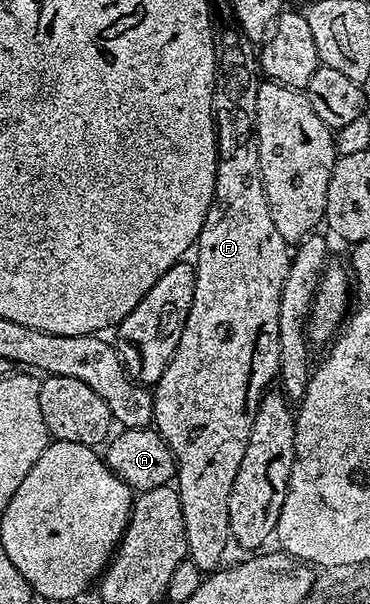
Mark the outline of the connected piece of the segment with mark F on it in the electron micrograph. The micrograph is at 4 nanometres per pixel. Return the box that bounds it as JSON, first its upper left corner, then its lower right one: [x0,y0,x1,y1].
[152,23,290,574]

